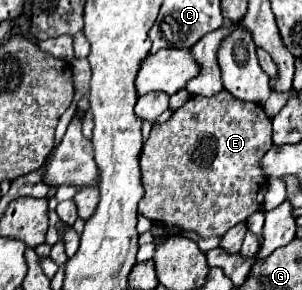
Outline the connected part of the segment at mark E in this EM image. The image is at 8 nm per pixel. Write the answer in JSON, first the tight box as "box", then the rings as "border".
{"box":[139,90,273,238],"border":[[[227,90],[217,96],[191,96],[163,124],[153,124],[151,134],[141,150],[141,174],[145,196],[139,202],[139,212],[149,220],[193,230],[201,238],[223,236],[231,226],[245,222],[253,212],[263,210],[267,178],[259,168],[259,158],[273,146],[271,118],[259,104],[235,100]]]}

